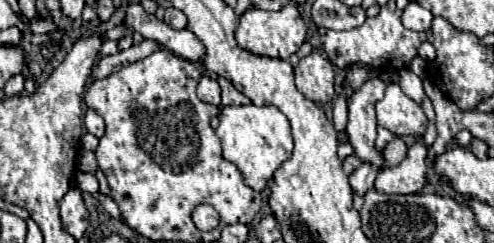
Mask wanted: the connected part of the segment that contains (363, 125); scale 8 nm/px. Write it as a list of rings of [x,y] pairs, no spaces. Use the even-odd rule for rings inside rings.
[[[369,78],[363,82],[361,88],[353,90],[347,98],[349,108],[349,124],[347,124],[347,136],[349,142],[355,148],[355,156],[361,158],[361,162],[371,162],[379,168],[383,168],[383,156],[375,148],[375,104],[383,98],[385,84],[379,78]]]

